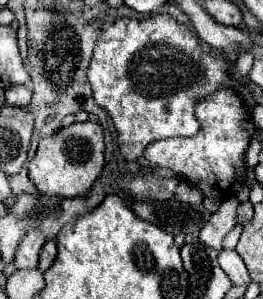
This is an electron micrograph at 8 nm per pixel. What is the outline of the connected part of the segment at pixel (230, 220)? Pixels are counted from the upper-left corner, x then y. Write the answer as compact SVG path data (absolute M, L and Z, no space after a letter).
M229 197L221 203L219 211L211 215L211 219L205 223L205 227L199 231L199 239L209 245L215 247L217 251L221 251L221 239L233 229L235 225L235 209L237 209L239 201L235 197Z

